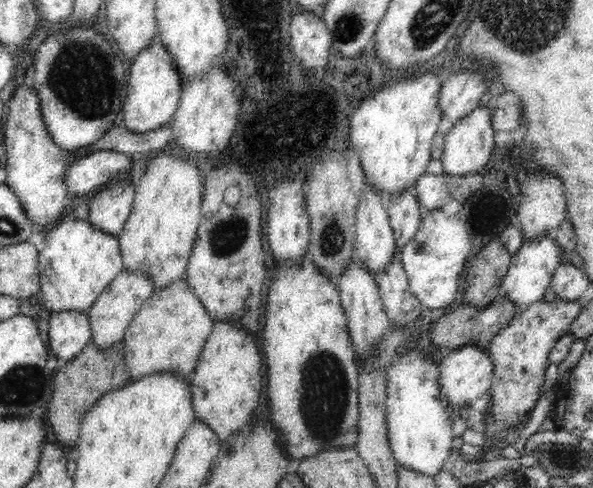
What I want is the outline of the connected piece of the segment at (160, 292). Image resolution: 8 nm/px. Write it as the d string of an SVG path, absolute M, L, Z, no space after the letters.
M184 278L156 288L126 329L123 345L127 372L134 382L146 375L178 372L189 380L214 322Z

